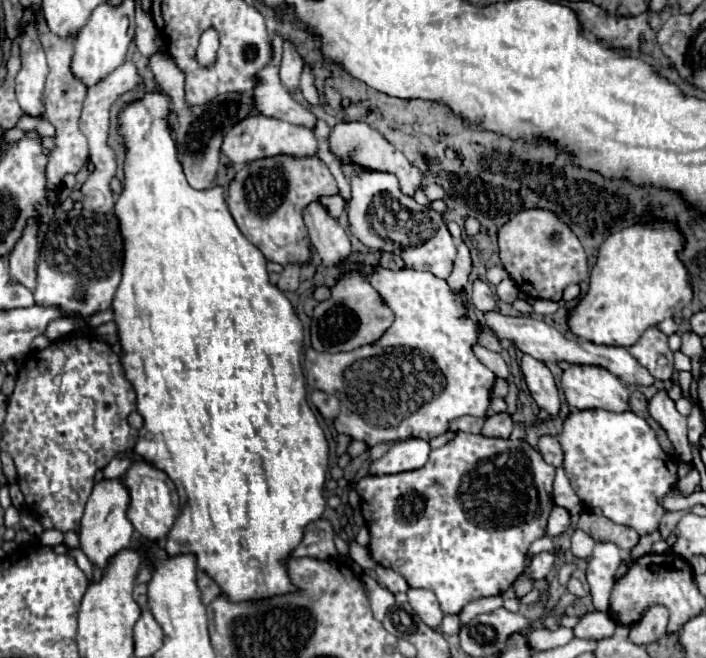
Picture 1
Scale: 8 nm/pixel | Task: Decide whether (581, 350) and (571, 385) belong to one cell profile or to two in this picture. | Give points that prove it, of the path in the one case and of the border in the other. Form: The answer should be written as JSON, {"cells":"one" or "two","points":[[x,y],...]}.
{"cells":"two","points":[[571,364],[597,365],[600,367],[605,367],[614,375],[617,375],[623,381],[623,384],[627,384],[627,386],[631,388]]}

